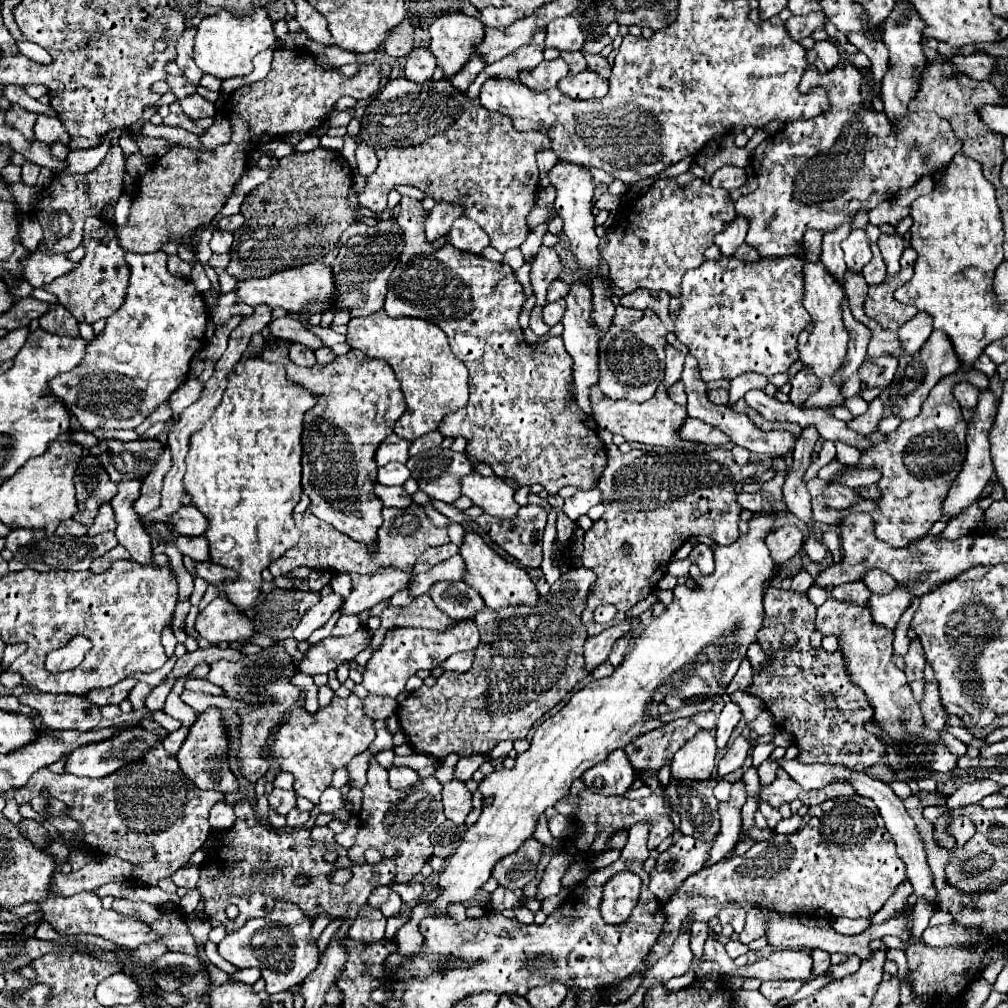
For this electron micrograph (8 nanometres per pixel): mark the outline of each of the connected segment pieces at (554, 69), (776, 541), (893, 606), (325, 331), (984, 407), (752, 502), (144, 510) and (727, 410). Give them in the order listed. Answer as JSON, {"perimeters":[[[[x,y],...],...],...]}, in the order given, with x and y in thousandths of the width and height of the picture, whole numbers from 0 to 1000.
{"perimeters":[[[[549,59],[549,61],[535,63],[527,70],[517,70],[515,80],[529,90],[543,90],[551,86],[563,72],[564,72],[563,63],[559,59]]],[[[777,521],[761,533],[765,553],[775,561],[791,551],[797,543],[797,527],[791,521]]],[[[890,580],[886,588],[882,590],[864,590],[862,598],[864,598],[864,610],[866,610],[866,618],[870,620],[878,620],[884,626],[888,626],[894,610],[900,606],[900,602],[904,600],[904,588],[900,582]]],[[[305,318],[303,322],[307,324],[307,328],[314,332],[321,340],[323,344],[328,345],[332,341],[338,341],[343,339],[343,333],[333,330],[328,325],[320,325],[318,323],[310,323]]],[[[983,386],[971,390],[971,400],[959,422],[959,453],[957,453],[953,469],[945,477],[941,491],[936,499],[936,509],[941,509],[943,513],[947,513],[951,507],[959,505],[963,499],[967,499],[969,493],[973,491],[975,483],[985,475],[987,467],[985,467],[985,457],[983,457],[983,449],[981,449],[981,428],[985,426],[985,416],[989,412],[989,400],[991,400],[991,396],[985,392]]],[[[731,487],[731,499],[745,507],[745,509],[755,509],[757,507],[757,493],[755,489],[739,489],[739,487]]],[[[164,443],[161,452],[156,457],[154,463],[150,466],[150,471],[144,473],[142,481],[140,481],[140,493],[134,497],[134,507],[144,513],[148,507],[158,503],[158,495],[160,495],[160,486],[162,482],[162,473],[171,462],[170,448],[168,443]]],[[[686,352],[682,354],[680,358],[680,366],[678,366],[678,372],[676,372],[676,378],[680,380],[680,390],[682,390],[682,410],[684,414],[688,416],[693,416],[693,418],[699,418],[707,424],[713,424],[717,430],[721,430],[725,434],[725,438],[733,443],[739,443],[743,445],[745,449],[749,451],[759,451],[759,453],[781,453],[787,449],[787,443],[791,439],[791,432],[785,432],[781,428],[755,428],[751,426],[745,416],[739,412],[739,410],[729,410],[725,404],[721,402],[707,402],[703,400],[701,396],[701,386],[699,386],[699,380],[695,378],[695,372],[693,372],[693,364],[691,364],[691,356],[688,356]]]]}

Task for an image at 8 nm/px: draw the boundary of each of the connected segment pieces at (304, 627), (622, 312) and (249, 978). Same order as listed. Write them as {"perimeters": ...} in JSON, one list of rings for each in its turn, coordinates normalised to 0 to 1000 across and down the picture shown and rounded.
{"perimeters":[[[[326,588],[326,590],[320,590],[318,596],[314,600],[311,600],[303,610],[301,614],[297,616],[291,632],[301,638],[309,632],[309,628],[316,622],[320,622],[324,618],[324,614],[330,610],[330,606],[340,598],[340,592],[336,592],[334,588]]],[[[614,303],[612,309],[610,309],[610,314],[608,314],[608,320],[620,324],[620,322],[626,322],[626,320],[630,320],[632,316],[636,316],[636,313],[638,313],[638,309],[622,307],[622,305],[616,305],[616,303]]],[[[247,960],[240,963],[237,962],[236,964],[227,968],[230,972],[251,977],[259,969],[259,963],[257,963],[255,960]]]]}

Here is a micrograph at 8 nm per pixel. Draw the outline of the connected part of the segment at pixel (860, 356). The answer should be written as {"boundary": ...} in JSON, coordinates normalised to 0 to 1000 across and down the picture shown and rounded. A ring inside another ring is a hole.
{"boundary":[[[838,295],[838,301],[834,301],[834,307],[836,307],[836,320],[838,320],[838,326],[842,328],[842,354],[838,356],[834,368],[830,370],[830,378],[840,378],[852,364],[854,360],[858,358],[858,352],[860,352],[860,342],[862,342],[862,336],[864,336],[864,328],[850,320],[842,309],[842,303],[840,303],[840,295]]]}

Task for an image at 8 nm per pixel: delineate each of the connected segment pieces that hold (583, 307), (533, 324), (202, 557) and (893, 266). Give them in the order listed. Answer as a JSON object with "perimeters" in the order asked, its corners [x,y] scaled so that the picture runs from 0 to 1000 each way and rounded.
{"perimeters":[[[[566,283],[566,289],[564,293],[561,295],[563,299],[563,309],[561,309],[561,314],[559,314],[559,322],[561,322],[561,328],[559,328],[559,338],[561,338],[561,346],[563,350],[568,354],[568,384],[570,384],[570,396],[572,396],[572,402],[584,412],[588,414],[588,406],[586,406],[586,400],[584,400],[584,386],[588,382],[592,382],[592,360],[594,360],[594,336],[596,336],[596,328],[592,328],[588,324],[588,318],[584,318],[584,311],[588,309],[588,301],[586,301],[586,289],[584,285],[580,283]]],[[[531,303],[529,307],[527,307],[527,318],[525,318],[525,324],[527,324],[527,328],[531,330],[531,332],[535,332],[535,334],[539,334],[541,330],[545,330],[545,324],[539,320],[539,316],[537,316],[537,309],[539,309],[539,305],[537,303]]],[[[178,531],[174,537],[180,551],[188,551],[193,559],[207,557],[207,539],[203,533],[182,533]]],[[[874,231],[870,243],[872,243],[874,253],[876,253],[876,259],[878,259],[878,263],[880,263],[880,273],[882,273],[882,275],[890,273],[890,269],[892,269],[892,257],[894,257],[898,245],[900,245],[898,235],[892,233],[892,231],[886,231],[886,233]]]]}

